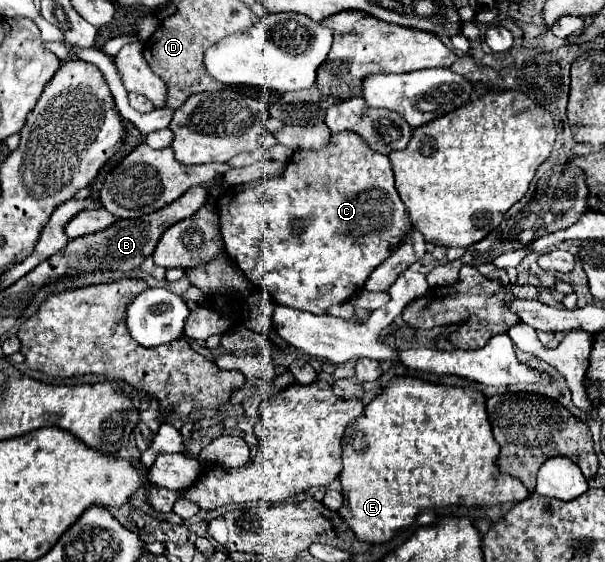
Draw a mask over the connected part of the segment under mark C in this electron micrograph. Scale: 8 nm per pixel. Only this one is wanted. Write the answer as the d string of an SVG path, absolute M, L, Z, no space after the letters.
M339 133L331 137L331 143L321 149L321 151L295 151L291 157L291 163L287 165L285 173L275 177L275 179L259 179L253 183L243 183L237 187L229 187L223 197L219 197L217 201L217 211L219 211L219 219L221 219L221 235L223 235L223 243L225 243L225 251L229 257L233 257L235 265L245 273L245 277L249 281L253 281L258 288L262 288L266 293L271 293L273 299L279 305L287 305L287 307L295 307L295 309L303 309L309 313L325 313L331 305L339 305L347 299L351 299L355 295L355 291L361 291L365 279L371 275L371 271L389 255L389 251L401 243L401 239L405 237L405 233L411 229L411 221L407 215L407 209L403 207L397 189L393 187L393 171L391 171L391 161L387 155L381 155L377 151L371 151L363 139L359 139L359 135L355 133Z

